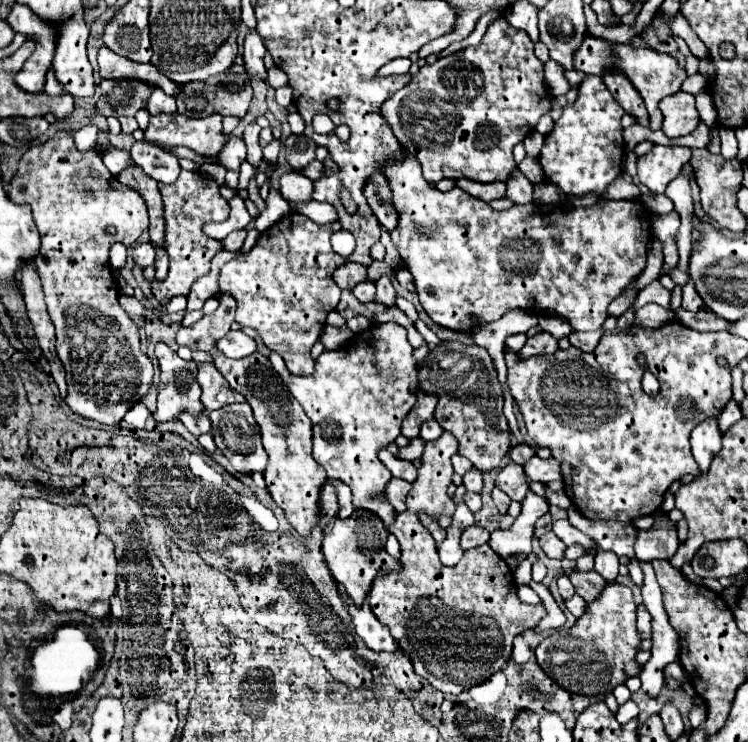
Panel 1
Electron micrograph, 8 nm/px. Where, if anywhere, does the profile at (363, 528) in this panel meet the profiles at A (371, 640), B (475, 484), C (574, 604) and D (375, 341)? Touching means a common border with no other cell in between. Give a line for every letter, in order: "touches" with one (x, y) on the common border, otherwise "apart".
A: touches (351, 599)
B: apart
C: apart
D: touches (374, 514)

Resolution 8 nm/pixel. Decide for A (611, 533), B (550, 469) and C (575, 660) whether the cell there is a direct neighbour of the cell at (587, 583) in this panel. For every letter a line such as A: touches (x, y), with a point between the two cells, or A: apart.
A: apart
B: apart
C: touches (599, 596)

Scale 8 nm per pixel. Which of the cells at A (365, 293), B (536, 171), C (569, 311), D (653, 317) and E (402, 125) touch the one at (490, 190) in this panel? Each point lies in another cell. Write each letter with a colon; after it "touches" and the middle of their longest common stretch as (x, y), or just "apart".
A: apart
B: apart
C: touches (471, 194)
D: apart
E: touches (479, 181)

